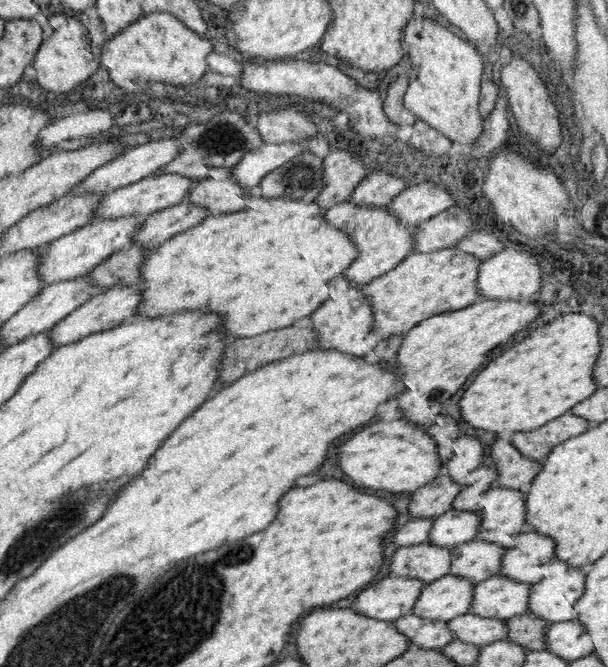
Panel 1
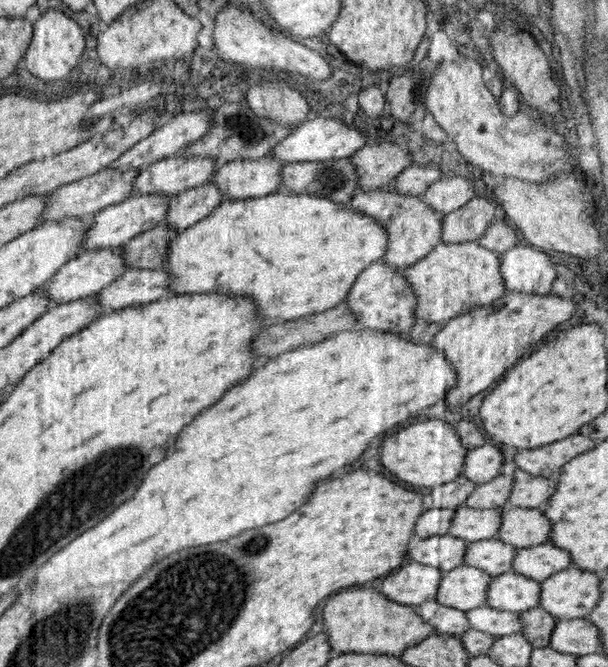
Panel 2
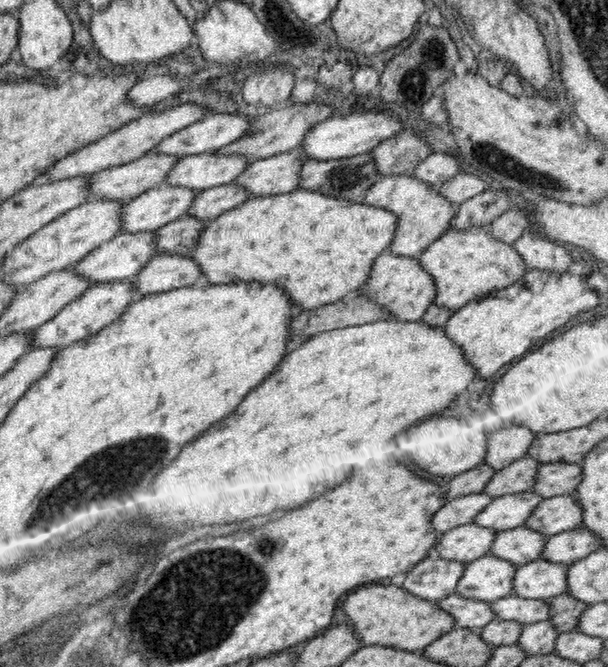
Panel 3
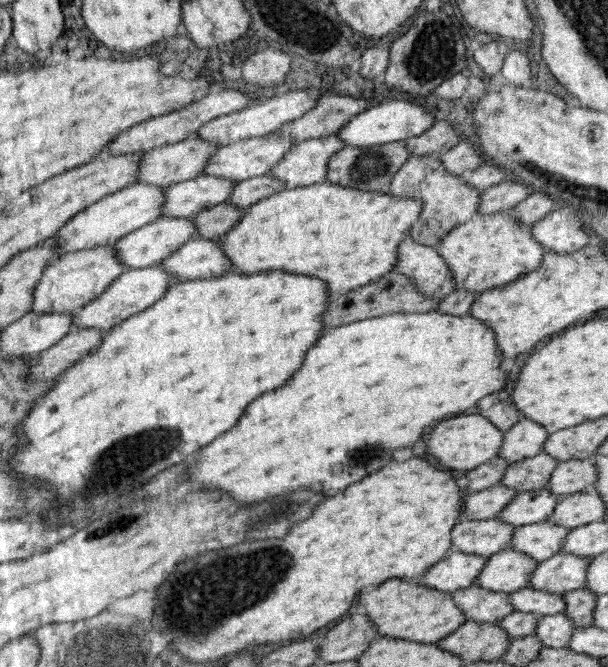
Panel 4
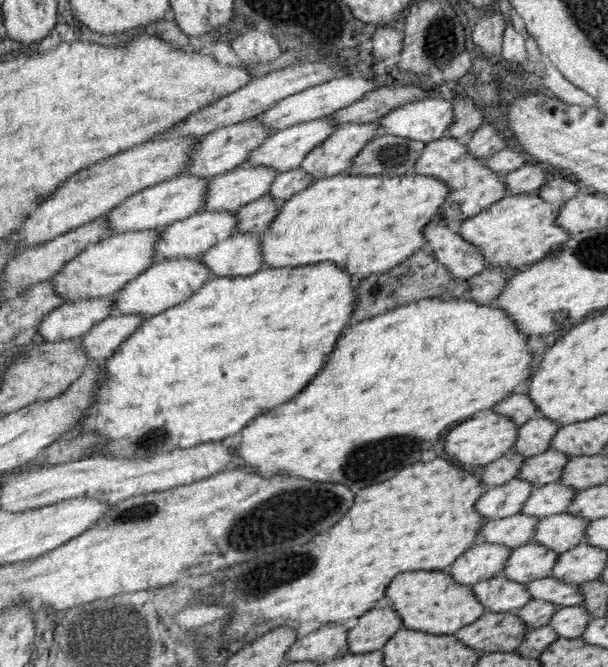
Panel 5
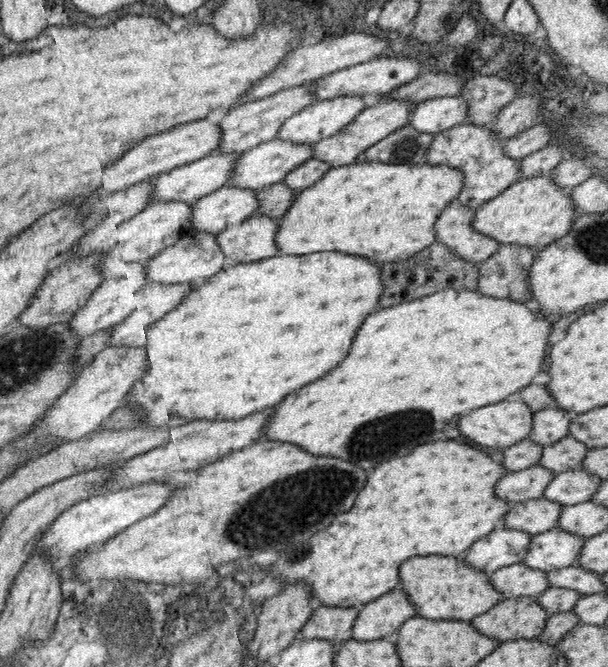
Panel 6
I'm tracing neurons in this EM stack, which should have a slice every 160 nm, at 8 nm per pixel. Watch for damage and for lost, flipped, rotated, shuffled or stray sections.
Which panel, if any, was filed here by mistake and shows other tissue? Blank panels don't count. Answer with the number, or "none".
none

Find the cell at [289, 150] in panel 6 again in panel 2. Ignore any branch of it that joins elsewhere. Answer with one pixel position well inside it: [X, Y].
[112, 227]

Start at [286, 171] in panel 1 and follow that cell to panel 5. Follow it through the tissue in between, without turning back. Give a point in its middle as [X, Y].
[384, 155]

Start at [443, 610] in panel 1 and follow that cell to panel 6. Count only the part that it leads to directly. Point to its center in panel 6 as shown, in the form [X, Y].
[554, 549]

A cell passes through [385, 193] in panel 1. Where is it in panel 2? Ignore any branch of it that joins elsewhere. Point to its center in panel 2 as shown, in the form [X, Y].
[413, 181]

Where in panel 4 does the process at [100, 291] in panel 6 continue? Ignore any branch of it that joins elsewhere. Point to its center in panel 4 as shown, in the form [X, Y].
[34, 332]

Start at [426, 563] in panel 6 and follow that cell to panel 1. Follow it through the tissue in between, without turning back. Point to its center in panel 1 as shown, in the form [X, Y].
[333, 639]

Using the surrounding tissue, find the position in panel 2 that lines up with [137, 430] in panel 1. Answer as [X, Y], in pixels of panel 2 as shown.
[136, 422]

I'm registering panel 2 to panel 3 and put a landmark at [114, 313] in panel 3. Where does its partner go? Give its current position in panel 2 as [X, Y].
[117, 310]

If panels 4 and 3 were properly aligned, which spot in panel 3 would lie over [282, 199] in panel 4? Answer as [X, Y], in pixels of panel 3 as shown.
[278, 200]

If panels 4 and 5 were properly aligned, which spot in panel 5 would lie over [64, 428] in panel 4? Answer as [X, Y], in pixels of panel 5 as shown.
[71, 422]

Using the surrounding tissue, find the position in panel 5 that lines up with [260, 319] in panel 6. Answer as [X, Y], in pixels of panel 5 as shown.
[264, 332]

